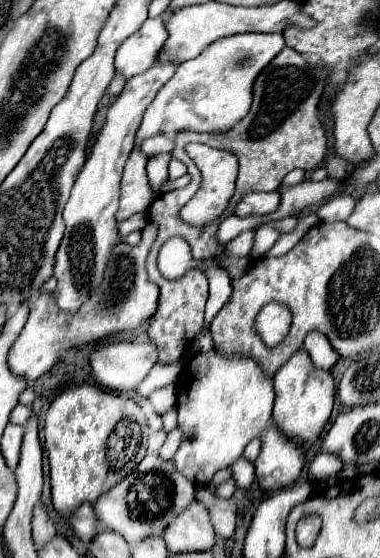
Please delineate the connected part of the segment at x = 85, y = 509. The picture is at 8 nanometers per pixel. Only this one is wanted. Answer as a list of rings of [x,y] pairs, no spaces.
[[[83,504],[79,506],[79,510],[69,518],[71,520],[71,526],[75,530],[75,534],[83,540],[83,542],[91,542],[97,532],[99,532],[99,526],[97,526],[97,516],[95,516],[95,510],[91,504]]]

